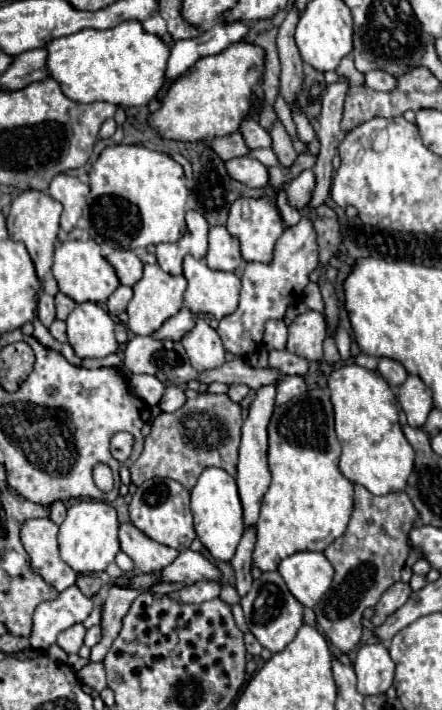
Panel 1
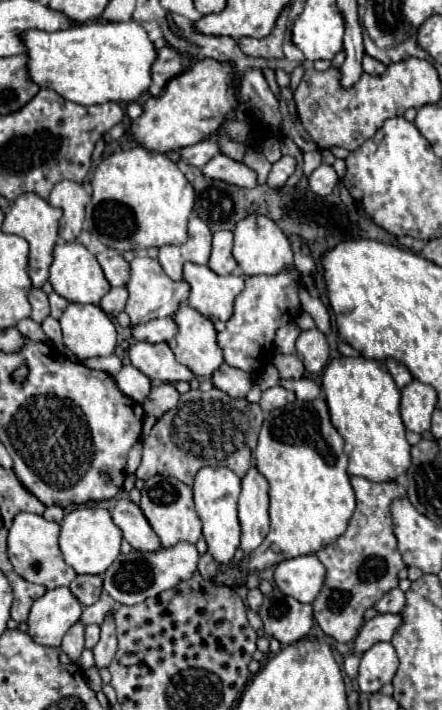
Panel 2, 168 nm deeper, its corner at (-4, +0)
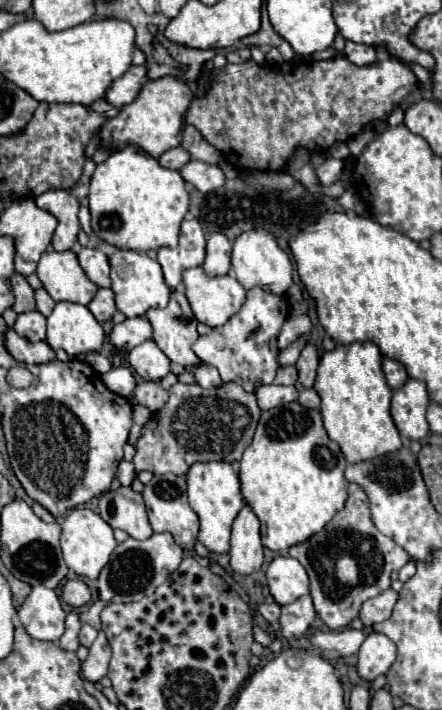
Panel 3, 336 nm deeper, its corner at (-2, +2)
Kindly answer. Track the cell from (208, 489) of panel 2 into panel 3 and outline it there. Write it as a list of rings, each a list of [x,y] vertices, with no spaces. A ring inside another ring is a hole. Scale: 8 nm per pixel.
[[[197,462],[187,472],[187,484],[189,484],[189,506],[197,512],[201,520],[197,540],[209,552],[217,552],[217,554],[229,552],[231,524],[237,512],[245,506],[241,490],[239,490],[237,472],[233,470],[229,462]]]

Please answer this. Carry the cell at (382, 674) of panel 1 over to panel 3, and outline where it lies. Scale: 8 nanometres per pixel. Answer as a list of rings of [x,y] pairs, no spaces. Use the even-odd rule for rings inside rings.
[[[381,632],[367,634],[365,642],[359,648],[359,662],[357,672],[361,680],[373,682],[377,676],[387,674],[397,654],[397,646]]]

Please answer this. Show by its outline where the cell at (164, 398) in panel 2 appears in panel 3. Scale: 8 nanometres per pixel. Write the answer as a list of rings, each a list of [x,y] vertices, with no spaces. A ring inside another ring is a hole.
[[[139,382],[135,388],[135,398],[141,406],[149,408],[151,412],[159,410],[167,400],[167,390],[157,386],[155,382]]]

